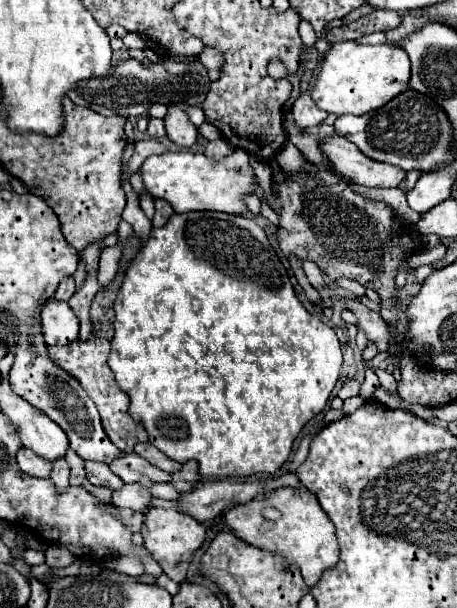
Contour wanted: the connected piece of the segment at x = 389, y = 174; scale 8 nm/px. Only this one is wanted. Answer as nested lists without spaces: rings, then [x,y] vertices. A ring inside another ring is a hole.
[[[329,137],[327,143],[321,145],[321,151],[331,159],[335,171],[349,177],[357,185],[399,187],[407,175],[401,167],[391,167],[389,163],[375,163],[373,159],[367,159],[367,155],[363,155],[345,137]]]

